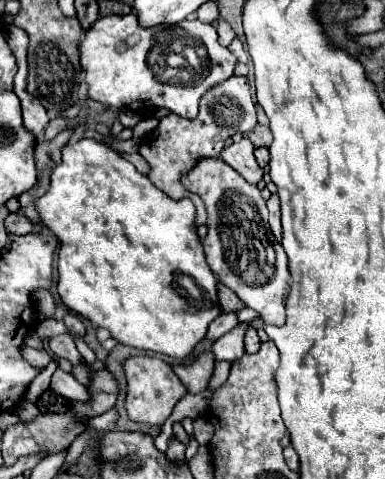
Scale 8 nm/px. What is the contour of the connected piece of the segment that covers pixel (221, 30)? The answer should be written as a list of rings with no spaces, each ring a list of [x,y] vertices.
[[[221,21],[221,23],[219,23],[217,33],[219,33],[219,43],[221,43],[223,47],[229,47],[229,45],[231,45],[231,41],[235,39],[235,33],[233,33],[233,29],[229,27],[229,23],[227,23],[227,21]]]

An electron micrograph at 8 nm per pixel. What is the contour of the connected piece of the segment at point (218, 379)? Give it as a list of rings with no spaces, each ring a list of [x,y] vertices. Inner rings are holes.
[[[217,361],[213,379],[209,383],[209,389],[217,389],[219,385],[223,385],[227,381],[227,377],[229,377],[229,369],[231,369],[231,363],[229,361]]]

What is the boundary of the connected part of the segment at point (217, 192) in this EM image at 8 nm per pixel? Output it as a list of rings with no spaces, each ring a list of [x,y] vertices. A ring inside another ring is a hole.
[[[221,157],[199,159],[181,175],[181,185],[197,193],[207,207],[209,235],[203,239],[205,257],[213,275],[227,285],[245,307],[251,307],[269,325],[285,325],[285,297],[291,283],[287,255],[267,223],[267,205],[257,185],[247,183]]]

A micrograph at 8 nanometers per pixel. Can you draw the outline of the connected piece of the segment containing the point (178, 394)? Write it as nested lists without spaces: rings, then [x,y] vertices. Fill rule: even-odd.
[[[129,357],[123,363],[125,379],[127,379],[127,399],[125,409],[133,423],[149,425],[153,429],[161,429],[163,423],[171,417],[173,407],[187,395],[187,387],[181,383],[181,379],[173,373],[173,369],[157,359],[157,357]]]

